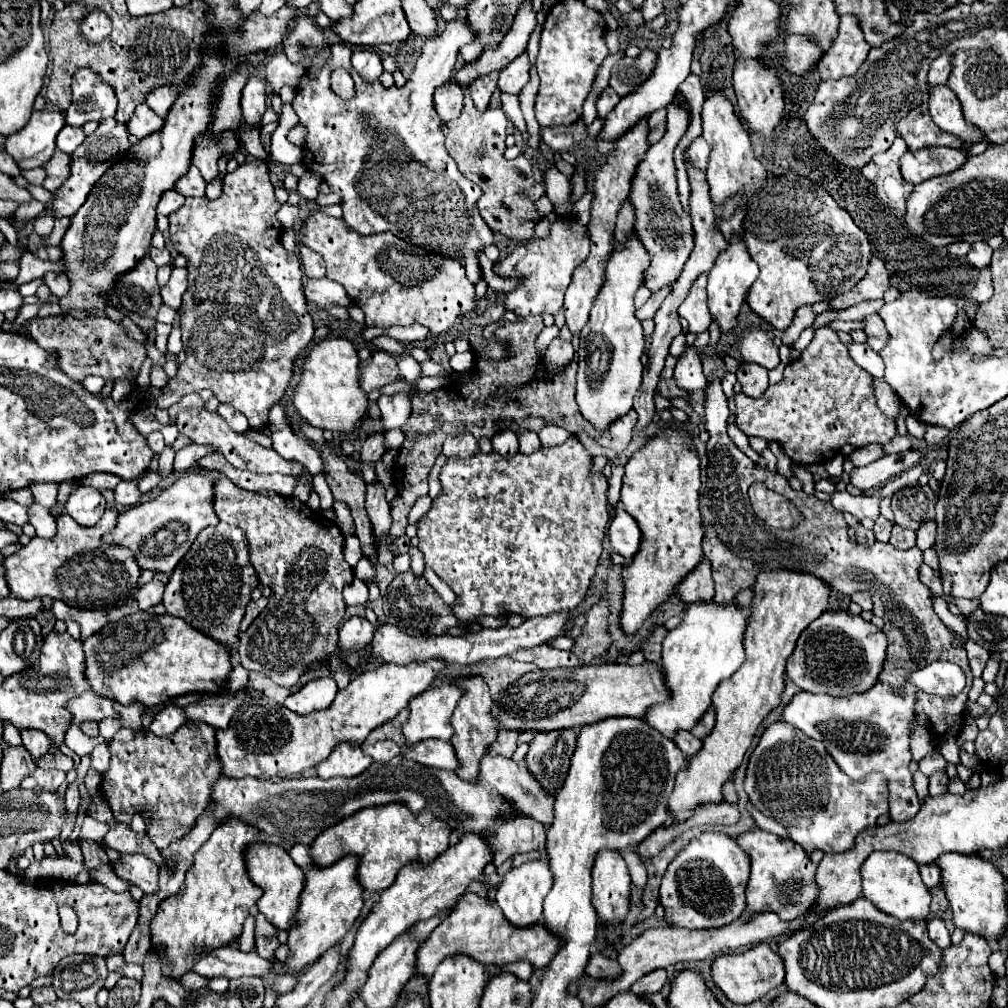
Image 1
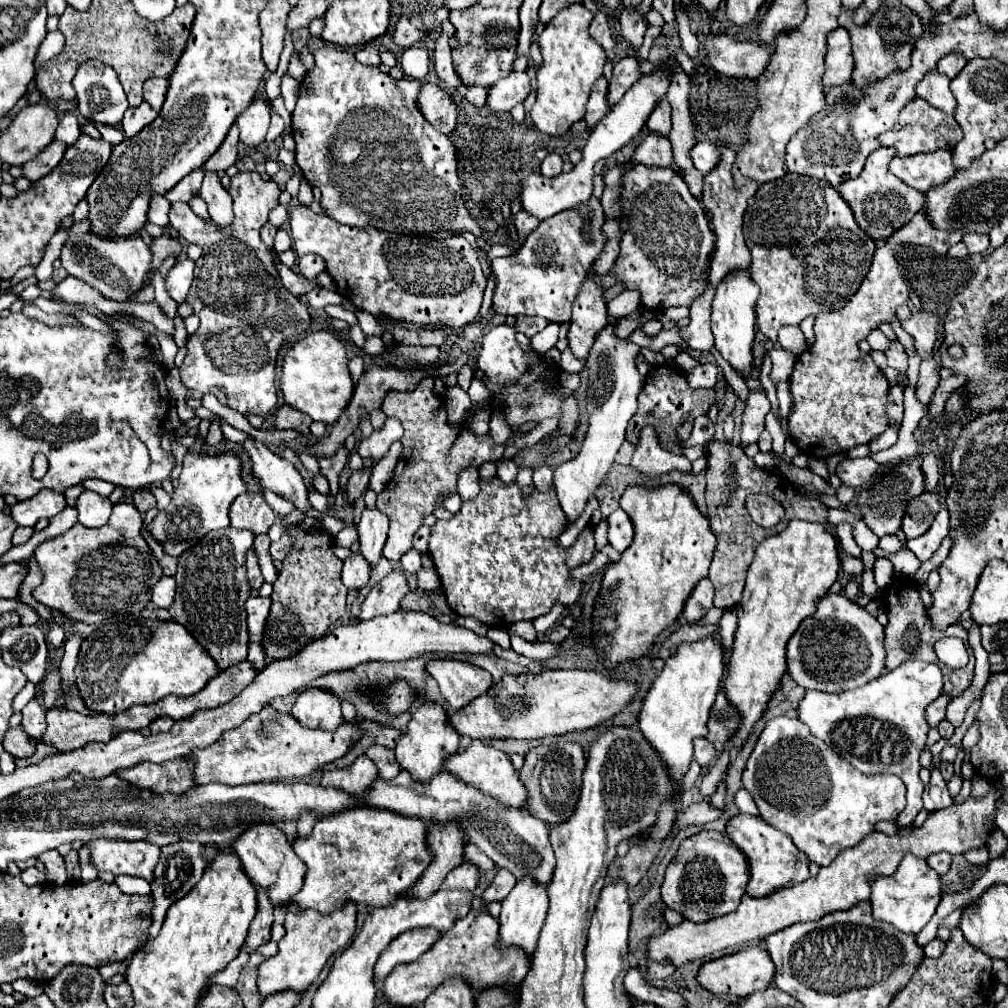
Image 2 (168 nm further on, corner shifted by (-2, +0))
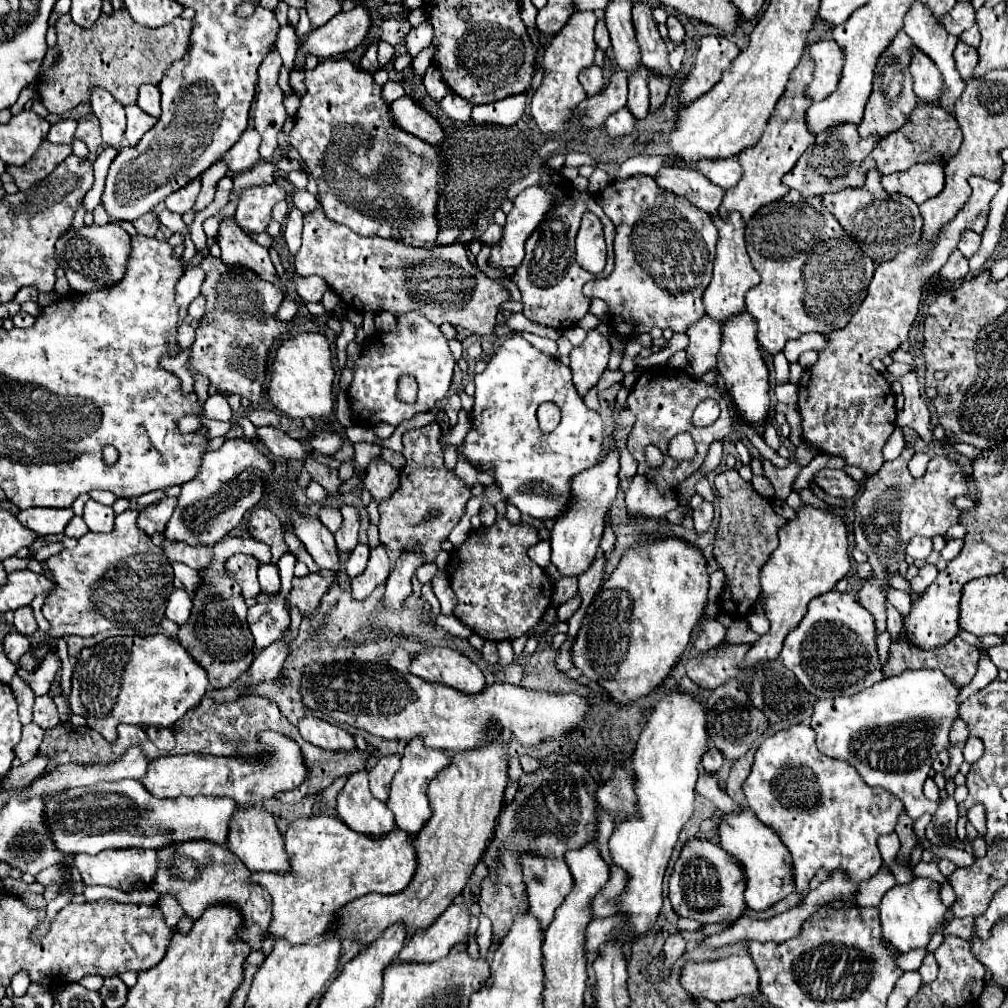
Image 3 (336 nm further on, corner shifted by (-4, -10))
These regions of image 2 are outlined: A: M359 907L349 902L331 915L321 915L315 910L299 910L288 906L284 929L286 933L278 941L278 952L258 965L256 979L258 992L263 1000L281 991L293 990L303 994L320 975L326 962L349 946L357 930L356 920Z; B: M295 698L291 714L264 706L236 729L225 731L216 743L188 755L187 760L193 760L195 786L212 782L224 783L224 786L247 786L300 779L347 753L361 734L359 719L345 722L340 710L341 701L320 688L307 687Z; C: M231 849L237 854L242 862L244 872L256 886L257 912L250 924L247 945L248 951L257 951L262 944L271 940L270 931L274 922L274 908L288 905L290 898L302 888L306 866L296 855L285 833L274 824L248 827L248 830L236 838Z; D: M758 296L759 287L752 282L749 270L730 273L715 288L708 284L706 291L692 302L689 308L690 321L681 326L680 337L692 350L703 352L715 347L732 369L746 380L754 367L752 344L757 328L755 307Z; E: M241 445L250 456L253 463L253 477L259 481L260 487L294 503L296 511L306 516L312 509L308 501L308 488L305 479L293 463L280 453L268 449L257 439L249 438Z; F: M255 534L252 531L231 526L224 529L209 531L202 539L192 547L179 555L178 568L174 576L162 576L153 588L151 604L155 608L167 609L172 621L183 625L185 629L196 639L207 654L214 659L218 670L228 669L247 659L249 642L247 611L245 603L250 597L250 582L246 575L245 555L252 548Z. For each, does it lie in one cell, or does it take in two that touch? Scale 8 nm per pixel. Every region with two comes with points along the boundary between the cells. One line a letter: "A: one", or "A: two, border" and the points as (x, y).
A: one
B: two, border (290, 714), (308, 728), (332, 731), (344, 722)
C: two, border (256, 887), (263, 887), (275, 906)
D: two, border (715, 288), (710, 308), (710, 329), (713, 346)
E: one
F: two, border (174, 576), (176, 590), (173, 602), (168, 609)

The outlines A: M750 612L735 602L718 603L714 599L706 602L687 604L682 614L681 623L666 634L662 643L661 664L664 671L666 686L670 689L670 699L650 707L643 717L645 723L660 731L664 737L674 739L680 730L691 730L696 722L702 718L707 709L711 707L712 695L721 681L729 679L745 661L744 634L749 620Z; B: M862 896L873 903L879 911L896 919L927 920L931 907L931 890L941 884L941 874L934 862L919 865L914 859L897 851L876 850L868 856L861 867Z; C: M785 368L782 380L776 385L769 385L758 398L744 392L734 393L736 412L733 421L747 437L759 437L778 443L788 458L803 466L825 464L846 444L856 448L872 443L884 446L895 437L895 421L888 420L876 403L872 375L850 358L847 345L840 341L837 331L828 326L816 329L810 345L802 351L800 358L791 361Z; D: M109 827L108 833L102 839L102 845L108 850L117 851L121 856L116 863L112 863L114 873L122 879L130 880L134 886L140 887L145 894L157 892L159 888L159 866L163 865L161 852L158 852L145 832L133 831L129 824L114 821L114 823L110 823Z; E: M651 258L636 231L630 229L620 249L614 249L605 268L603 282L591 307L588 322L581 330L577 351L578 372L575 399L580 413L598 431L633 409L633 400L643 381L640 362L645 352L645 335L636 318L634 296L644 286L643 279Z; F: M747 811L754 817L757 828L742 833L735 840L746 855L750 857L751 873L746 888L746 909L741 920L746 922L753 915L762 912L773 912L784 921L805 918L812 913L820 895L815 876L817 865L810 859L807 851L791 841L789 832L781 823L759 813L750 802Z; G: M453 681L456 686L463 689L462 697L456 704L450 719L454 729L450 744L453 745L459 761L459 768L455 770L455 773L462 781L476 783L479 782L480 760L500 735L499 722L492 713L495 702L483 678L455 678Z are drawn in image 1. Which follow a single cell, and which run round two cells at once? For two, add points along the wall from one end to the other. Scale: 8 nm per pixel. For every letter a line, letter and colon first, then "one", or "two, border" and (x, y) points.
A: one
B: two, border (919, 865), (918, 870), (922, 882), (930, 890)
C: one
D: two, border (121, 856), (137, 852), (150, 858), (158, 866)
E: one
F: two, border (757, 828), (762, 828), (778, 836), (788, 838)
G: one

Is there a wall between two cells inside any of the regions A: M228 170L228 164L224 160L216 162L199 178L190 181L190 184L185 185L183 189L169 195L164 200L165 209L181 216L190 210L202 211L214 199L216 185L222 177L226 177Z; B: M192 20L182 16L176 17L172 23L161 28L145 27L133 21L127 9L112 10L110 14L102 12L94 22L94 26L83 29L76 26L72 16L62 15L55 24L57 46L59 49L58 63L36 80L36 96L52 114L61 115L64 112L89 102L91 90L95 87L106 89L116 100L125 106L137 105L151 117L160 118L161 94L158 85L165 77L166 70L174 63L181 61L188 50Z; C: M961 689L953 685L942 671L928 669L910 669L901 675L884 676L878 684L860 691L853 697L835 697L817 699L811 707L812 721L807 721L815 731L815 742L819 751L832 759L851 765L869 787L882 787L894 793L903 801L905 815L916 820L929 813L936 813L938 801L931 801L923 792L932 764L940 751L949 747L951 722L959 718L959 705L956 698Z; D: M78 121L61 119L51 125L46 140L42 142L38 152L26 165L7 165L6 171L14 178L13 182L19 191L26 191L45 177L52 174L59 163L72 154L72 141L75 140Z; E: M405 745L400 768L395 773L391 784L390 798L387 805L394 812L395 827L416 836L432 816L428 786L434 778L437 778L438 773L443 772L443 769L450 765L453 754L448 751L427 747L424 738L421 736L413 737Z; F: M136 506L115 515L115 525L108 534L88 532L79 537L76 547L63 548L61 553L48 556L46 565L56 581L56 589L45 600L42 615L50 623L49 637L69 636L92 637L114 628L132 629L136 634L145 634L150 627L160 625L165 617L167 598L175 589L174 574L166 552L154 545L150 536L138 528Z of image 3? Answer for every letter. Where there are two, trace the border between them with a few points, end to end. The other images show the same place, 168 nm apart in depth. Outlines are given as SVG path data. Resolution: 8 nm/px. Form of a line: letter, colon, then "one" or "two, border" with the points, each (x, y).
A: two, border (199, 177), (200, 189), (195, 198), (193, 209)
B: two, border (157, 86), (153, 83), (143, 84), (138, 89), (137, 104)
C: one
D: two, border (46, 140), (55, 144), (70, 145)
E: one
F: one

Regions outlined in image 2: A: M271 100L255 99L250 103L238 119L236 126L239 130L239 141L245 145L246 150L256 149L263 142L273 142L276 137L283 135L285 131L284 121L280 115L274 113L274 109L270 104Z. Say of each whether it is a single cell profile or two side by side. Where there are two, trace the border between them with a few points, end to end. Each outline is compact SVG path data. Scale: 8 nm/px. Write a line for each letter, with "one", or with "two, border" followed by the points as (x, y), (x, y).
A: two, border (265, 100), (270, 118), (264, 138), (265, 141)

